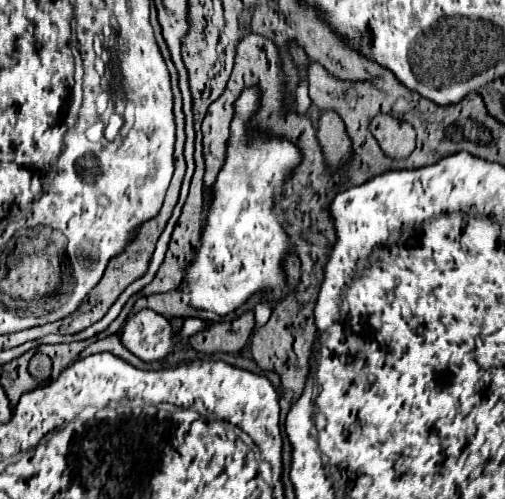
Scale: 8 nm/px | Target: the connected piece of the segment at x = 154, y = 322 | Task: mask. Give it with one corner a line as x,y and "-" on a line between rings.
142,309
128,317
120,341
142,361
164,359
174,349
170,321
150,309

